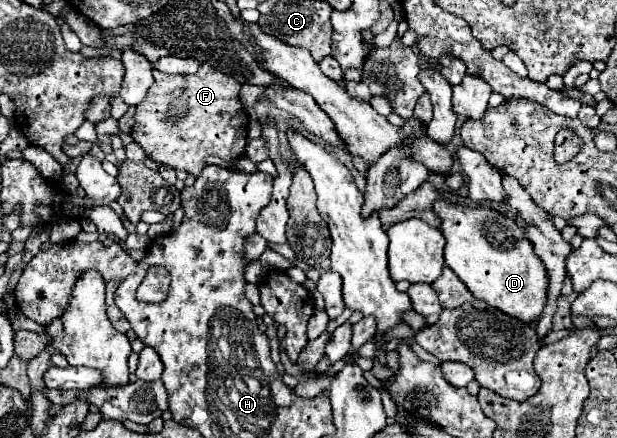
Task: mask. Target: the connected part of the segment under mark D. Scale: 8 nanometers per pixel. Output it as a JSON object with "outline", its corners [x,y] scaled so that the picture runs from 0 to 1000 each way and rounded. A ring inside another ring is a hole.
{"outline":[[[724,454],[705,459],[705,491],[715,500],[712,523],[724,550],[721,605],[737,619],[767,678],[789,687],[828,724],[864,737],[880,715],[887,687],[887,619],[844,518],[802,477],[780,468],[760,473]]]}

